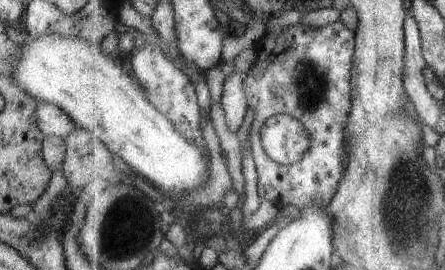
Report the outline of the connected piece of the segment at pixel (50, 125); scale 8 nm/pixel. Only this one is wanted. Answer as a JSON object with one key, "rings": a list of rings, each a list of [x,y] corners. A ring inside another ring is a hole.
{"rings":[[[39,102],[35,111],[35,119],[37,119],[37,127],[41,129],[44,136],[57,136],[65,139],[77,127],[73,119],[53,103]]]}

